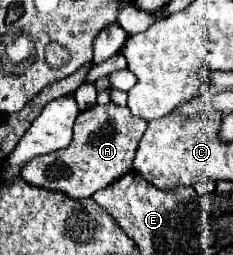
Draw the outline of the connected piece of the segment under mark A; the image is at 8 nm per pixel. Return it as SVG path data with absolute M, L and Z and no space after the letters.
M112 102L108 106L98 104L78 114L74 120L74 136L68 148L28 160L20 168L20 176L38 188L58 190L76 200L90 198L94 192L110 186L132 170L134 154L140 138L146 132L146 126L148 124L130 114L126 106L116 106Z

